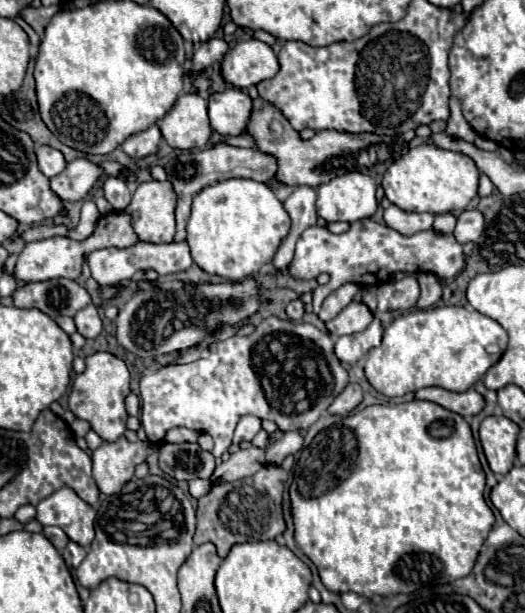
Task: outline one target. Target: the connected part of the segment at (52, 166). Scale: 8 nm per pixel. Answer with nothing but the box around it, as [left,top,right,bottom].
[37,147,65,177]

